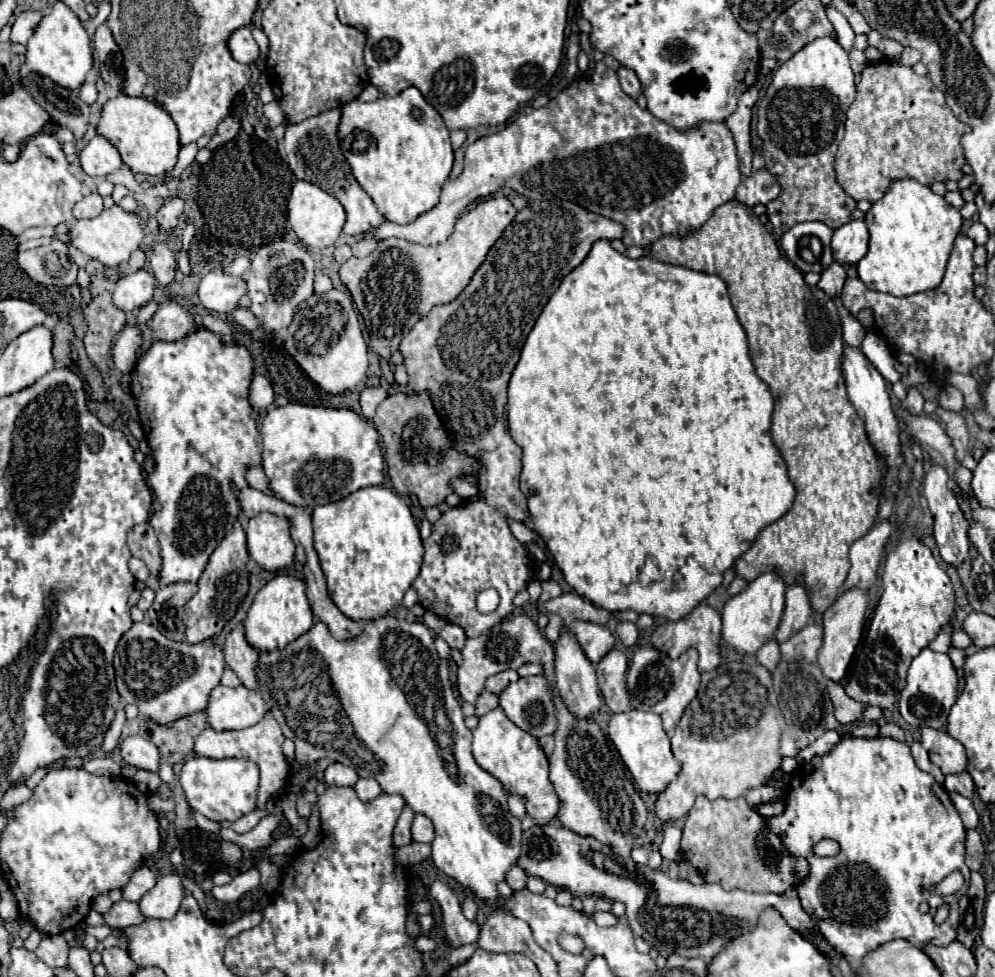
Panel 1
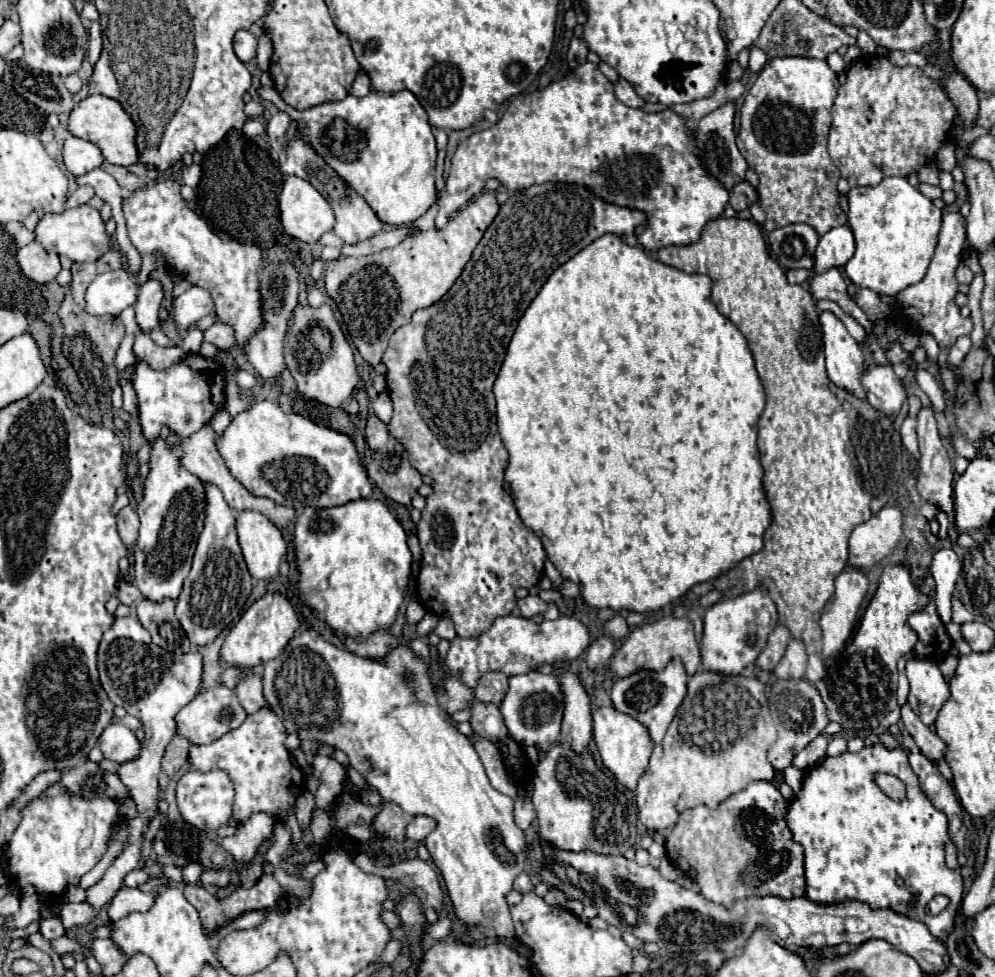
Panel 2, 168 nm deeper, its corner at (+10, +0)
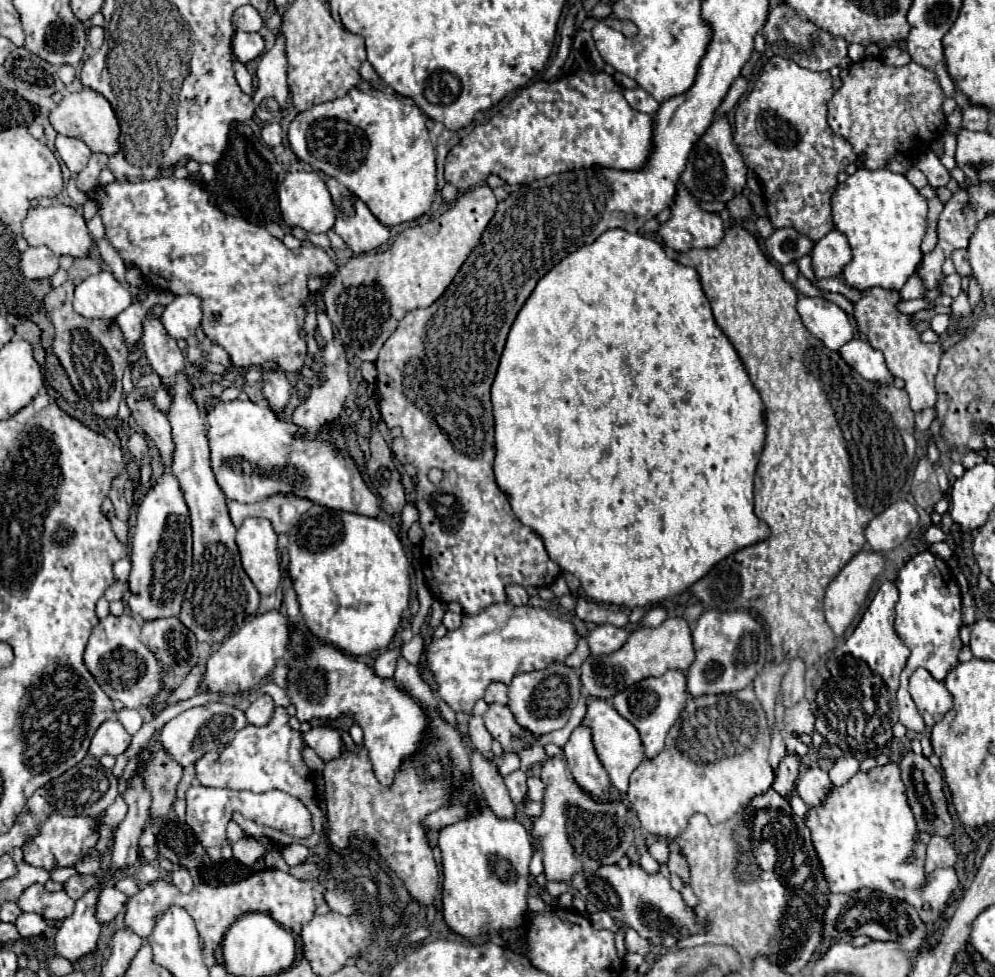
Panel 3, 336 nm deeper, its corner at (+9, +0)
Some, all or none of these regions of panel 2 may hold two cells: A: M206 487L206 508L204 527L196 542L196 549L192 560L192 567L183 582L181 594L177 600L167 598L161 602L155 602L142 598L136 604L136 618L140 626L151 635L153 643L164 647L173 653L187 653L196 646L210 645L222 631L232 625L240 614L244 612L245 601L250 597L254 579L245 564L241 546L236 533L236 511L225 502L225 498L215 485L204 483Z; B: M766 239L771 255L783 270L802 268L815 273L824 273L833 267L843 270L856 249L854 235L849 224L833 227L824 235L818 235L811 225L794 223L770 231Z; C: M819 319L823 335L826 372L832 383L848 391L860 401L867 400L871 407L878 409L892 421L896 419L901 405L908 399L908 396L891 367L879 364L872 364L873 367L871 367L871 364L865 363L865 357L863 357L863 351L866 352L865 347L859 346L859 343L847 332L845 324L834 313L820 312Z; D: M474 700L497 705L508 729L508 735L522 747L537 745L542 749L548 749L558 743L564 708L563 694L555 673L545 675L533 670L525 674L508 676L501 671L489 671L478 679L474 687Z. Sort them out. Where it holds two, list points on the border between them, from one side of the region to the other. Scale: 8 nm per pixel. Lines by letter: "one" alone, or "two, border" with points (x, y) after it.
A: two, border (176, 600), (174, 614), (187, 640), (193, 647)
B: two, border (820, 235), (814, 250), (813, 270)
C: two, border (867, 364), (861, 380), (867, 399)
D: two, border (508, 676), (507, 687), (498, 706)

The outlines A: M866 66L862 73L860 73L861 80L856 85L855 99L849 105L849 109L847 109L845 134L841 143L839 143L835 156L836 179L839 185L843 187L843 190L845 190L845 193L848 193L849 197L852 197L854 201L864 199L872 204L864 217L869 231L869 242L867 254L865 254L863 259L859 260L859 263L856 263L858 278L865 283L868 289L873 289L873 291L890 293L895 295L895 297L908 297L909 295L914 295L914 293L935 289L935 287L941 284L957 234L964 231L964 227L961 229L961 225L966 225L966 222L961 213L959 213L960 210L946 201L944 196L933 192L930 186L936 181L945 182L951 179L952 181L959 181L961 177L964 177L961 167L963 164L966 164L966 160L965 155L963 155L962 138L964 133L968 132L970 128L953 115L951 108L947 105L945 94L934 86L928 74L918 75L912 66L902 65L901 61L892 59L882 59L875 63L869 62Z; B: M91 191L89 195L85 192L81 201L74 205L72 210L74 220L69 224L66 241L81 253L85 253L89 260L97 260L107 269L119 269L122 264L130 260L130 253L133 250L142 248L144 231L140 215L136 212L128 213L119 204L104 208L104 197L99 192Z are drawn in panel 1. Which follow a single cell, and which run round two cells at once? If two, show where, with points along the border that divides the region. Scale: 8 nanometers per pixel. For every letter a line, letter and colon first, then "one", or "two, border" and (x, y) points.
A: two, border (929, 186), (918, 182), (914, 178), (897, 178), (888, 185), (885, 192), (872, 204)
B: two, border (103, 207), (95, 216), (74, 219)

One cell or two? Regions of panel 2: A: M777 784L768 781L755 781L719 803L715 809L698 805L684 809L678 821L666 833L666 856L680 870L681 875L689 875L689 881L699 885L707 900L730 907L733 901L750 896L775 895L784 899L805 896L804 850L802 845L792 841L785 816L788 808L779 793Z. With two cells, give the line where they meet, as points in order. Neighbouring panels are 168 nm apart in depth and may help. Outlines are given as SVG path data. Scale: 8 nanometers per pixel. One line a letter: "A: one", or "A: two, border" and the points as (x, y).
A: one

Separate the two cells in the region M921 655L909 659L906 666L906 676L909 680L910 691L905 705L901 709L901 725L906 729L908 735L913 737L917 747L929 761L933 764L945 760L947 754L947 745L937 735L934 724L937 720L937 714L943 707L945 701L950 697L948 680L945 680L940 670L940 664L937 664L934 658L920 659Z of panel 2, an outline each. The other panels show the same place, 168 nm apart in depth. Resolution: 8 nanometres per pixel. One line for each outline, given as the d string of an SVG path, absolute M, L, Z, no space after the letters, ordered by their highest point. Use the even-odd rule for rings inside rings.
M921 655L909 659L906 676L910 691L907 705L927 727L934 729L937 714L950 697L948 680L945 680L934 658L920 659Z
M903 705L901 709L901 725L906 729L908 735L913 737L917 747L929 761L933 764L945 760L947 754L947 745L937 735L935 729L927 727L921 722L921 719L913 713L910 705Z

